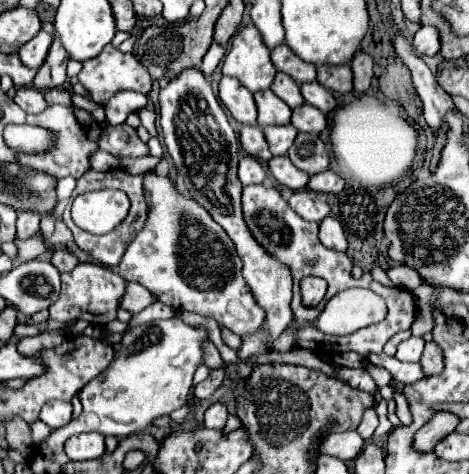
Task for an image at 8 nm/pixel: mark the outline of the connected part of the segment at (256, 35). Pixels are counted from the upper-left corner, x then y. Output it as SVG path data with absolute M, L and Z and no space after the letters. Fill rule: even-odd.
M244 26L232 36L230 50L224 56L222 74L238 78L250 92L270 88L276 68L256 26Z

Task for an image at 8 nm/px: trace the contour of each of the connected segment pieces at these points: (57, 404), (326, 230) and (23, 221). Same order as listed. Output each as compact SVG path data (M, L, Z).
M60 400L46 402L42 412L40 412L40 420L44 424L48 424L50 428L66 426L70 422L70 416L72 416L72 404L70 402L60 402Z
M326 216L320 224L320 240L326 248L332 248L332 250L346 250L346 236L344 236L344 230L342 230L342 224L332 218L332 216Z
M22 212L22 214L18 214L18 220L16 220L16 228L18 228L18 232L16 232L16 238L18 240L26 240L28 236L34 236L34 234L38 234L38 222L40 222L40 214L36 214L36 212Z

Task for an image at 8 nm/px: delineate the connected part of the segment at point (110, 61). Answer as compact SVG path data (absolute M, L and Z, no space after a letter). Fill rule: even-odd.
M108 44L96 58L90 58L84 62L82 72L78 74L78 80L88 90L90 98L100 106L108 104L108 100L120 90L134 90L134 92L148 94L152 88L152 76L146 72L146 68L132 54L122 54L112 44Z

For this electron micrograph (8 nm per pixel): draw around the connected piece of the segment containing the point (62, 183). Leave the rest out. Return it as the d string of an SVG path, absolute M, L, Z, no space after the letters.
M62 178L62 180L58 180L58 188L56 188L58 190L58 200L68 200L72 190L74 190L74 186L76 186L74 178Z

